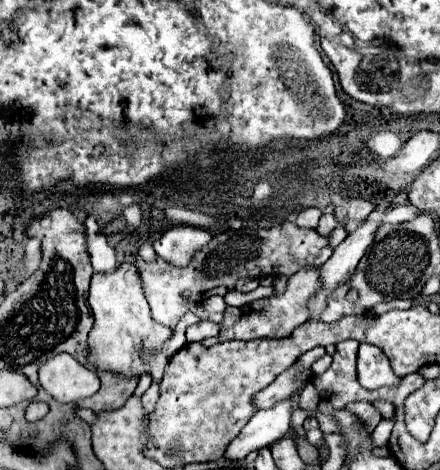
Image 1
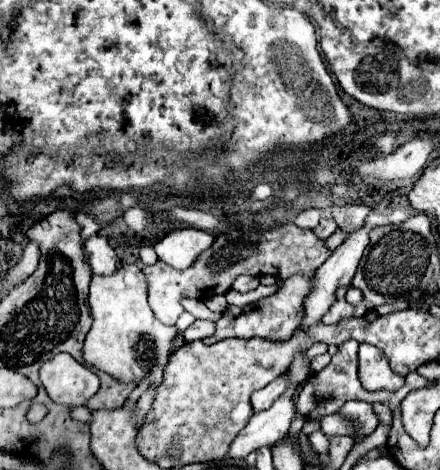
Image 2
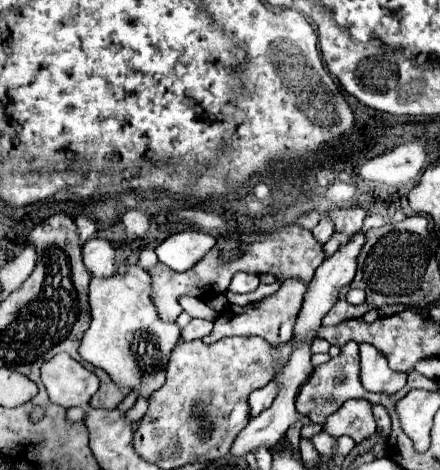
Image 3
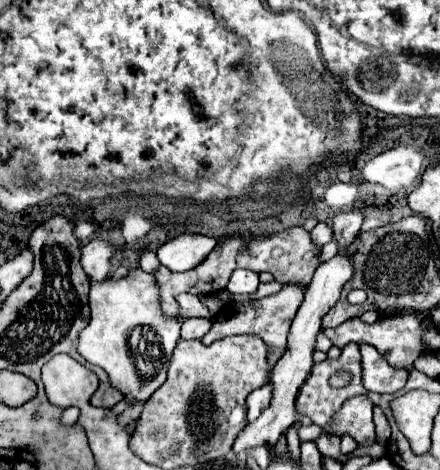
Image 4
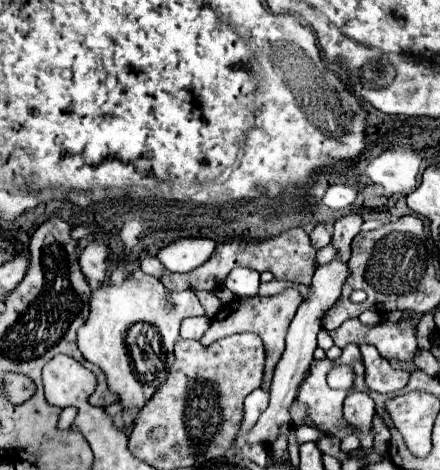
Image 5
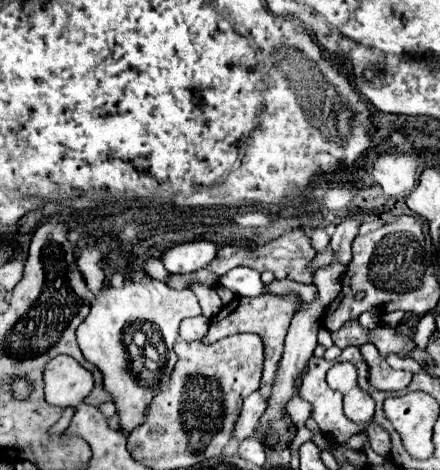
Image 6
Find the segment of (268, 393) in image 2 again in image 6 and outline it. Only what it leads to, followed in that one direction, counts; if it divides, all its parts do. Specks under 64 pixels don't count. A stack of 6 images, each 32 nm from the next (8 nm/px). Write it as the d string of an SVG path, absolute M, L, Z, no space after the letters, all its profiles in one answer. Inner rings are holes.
M254 392L252 396L248 396L244 400L242 412L240 412L238 420L236 420L232 438L242 440L242 438L252 436L256 432L256 428L258 428L258 422L260 422L260 416L262 416L264 410L266 410L266 400L264 400L264 396L260 396L260 392Z

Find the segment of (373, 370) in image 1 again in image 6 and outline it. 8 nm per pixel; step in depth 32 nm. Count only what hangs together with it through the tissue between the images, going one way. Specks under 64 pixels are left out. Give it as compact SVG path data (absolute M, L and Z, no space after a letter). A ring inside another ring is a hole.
M362 344L360 352L370 370L370 384L378 390L402 390L410 384L412 372L408 370L394 370L386 364L384 356L376 350L374 344Z

